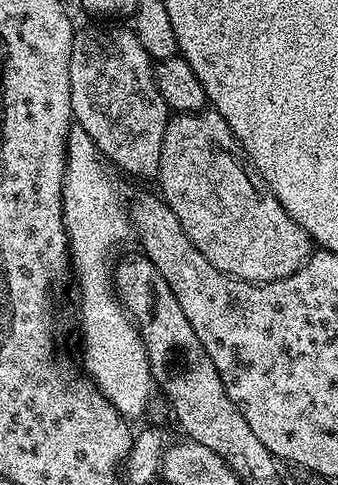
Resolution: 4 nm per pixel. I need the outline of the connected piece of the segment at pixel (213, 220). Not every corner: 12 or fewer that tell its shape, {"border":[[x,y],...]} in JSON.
{"border":[[214,109],[169,118],[159,194],[251,283],[314,250]]}

